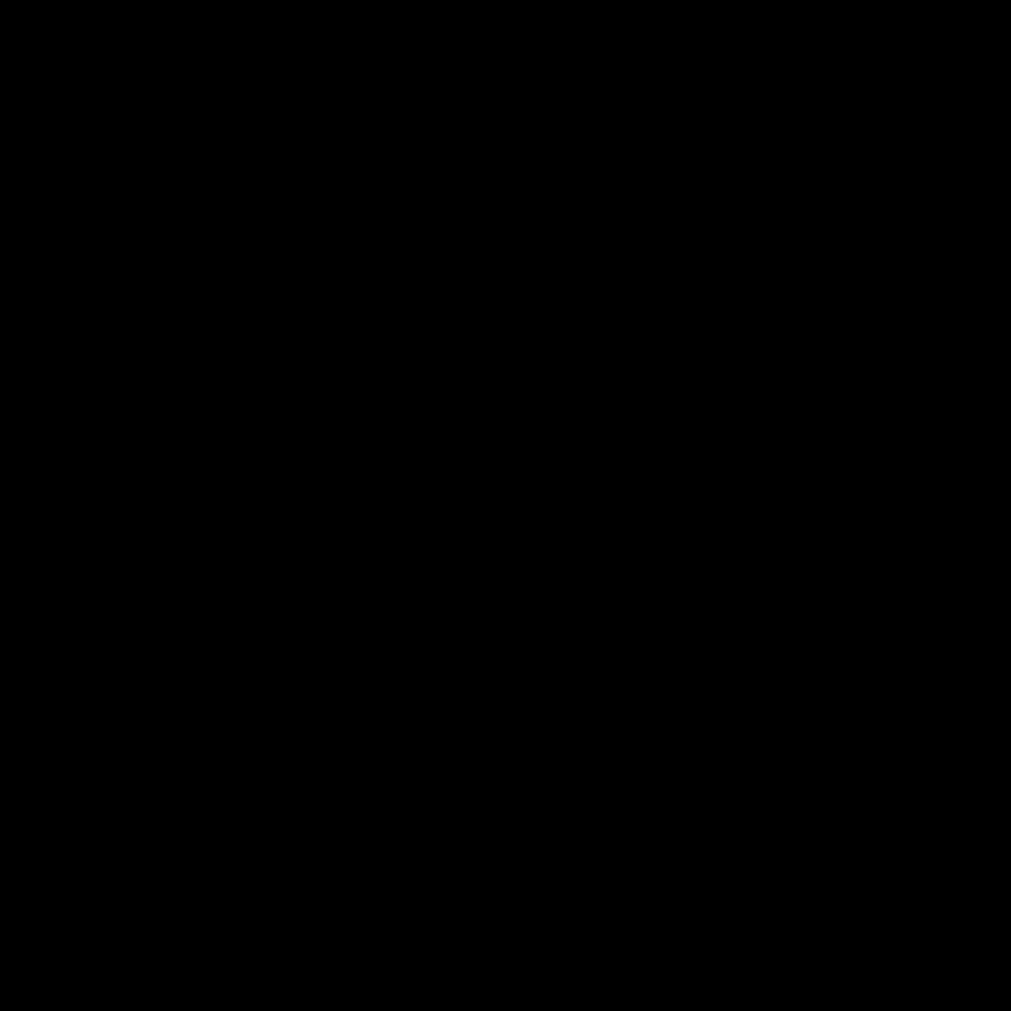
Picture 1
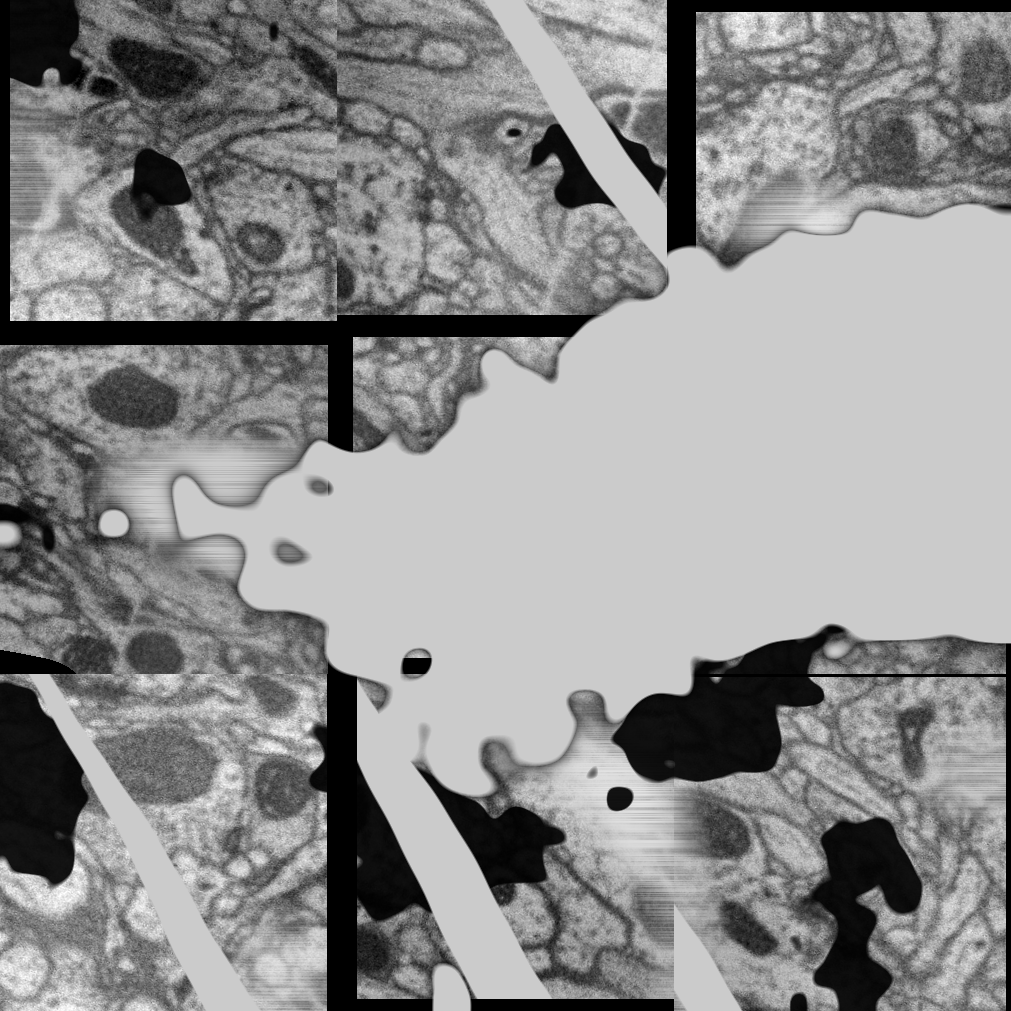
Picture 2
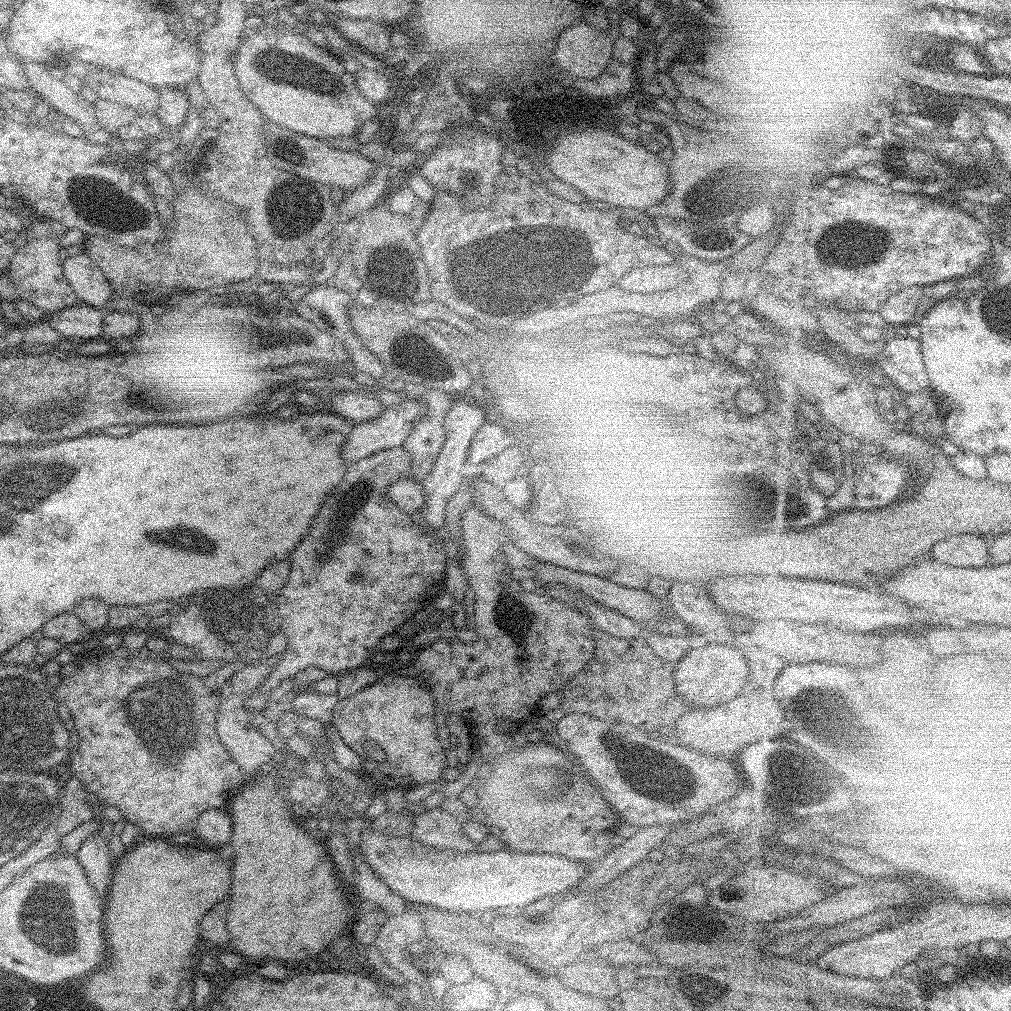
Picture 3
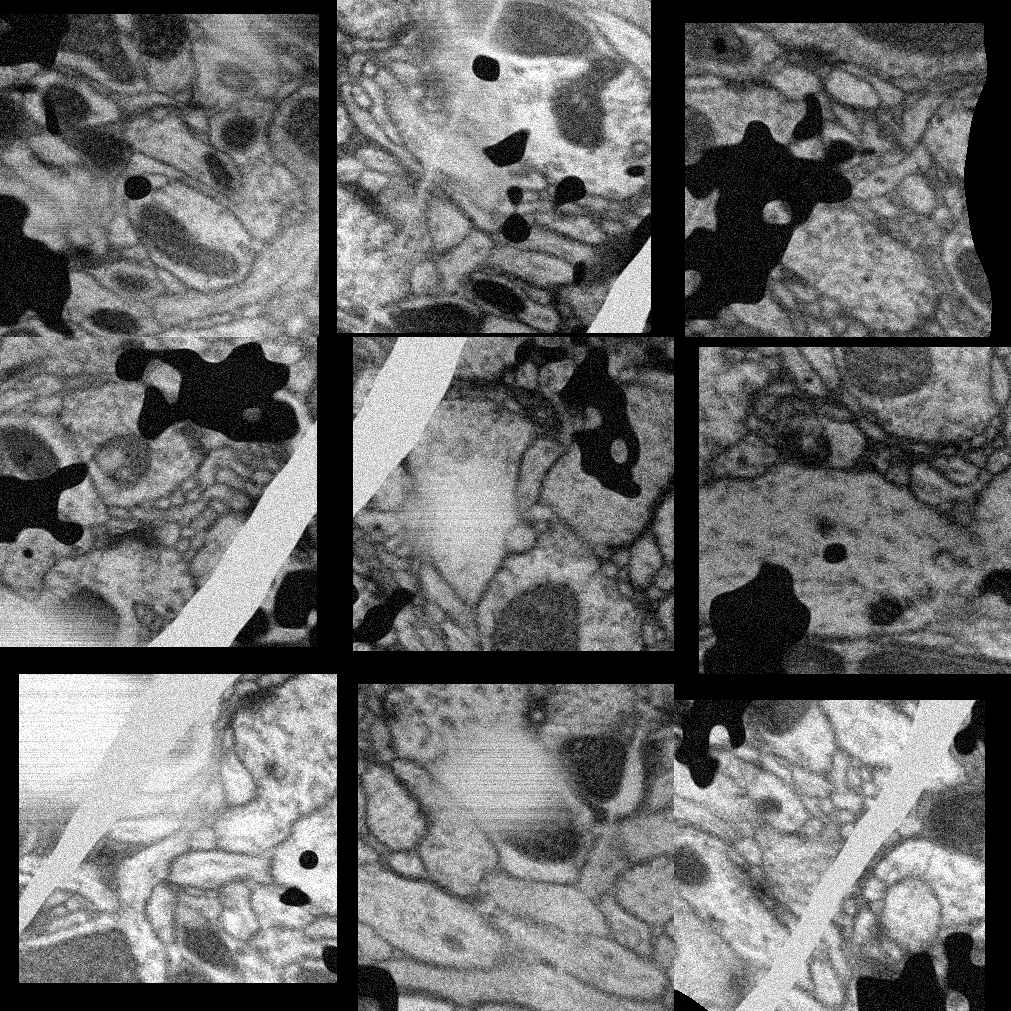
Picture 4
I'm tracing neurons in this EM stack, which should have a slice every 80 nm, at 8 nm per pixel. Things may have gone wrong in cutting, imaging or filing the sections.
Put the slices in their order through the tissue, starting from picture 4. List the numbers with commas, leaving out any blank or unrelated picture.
4, 3, 2

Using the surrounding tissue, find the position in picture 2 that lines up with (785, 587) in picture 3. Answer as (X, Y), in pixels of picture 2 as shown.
(645, 34)

